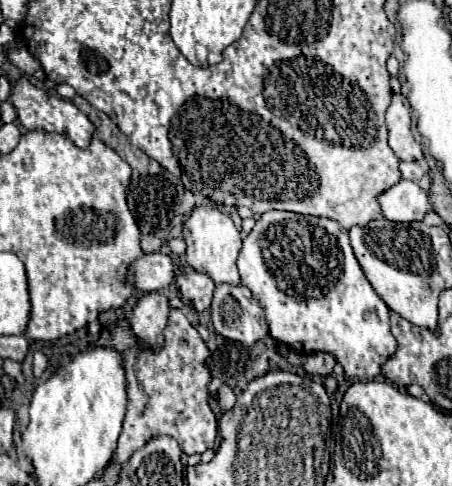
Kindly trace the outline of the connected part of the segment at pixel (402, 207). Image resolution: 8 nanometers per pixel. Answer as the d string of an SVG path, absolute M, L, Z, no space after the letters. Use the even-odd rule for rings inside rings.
M400 179L394 187L378 195L382 217L398 223L422 221L426 211L432 207L426 191L422 191L414 181Z

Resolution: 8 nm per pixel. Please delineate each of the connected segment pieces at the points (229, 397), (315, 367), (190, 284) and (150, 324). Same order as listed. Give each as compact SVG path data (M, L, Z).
M222 385L222 387L218 389L218 403L220 403L222 411L228 411L228 409L234 407L236 395L234 395L234 391L232 391L228 385Z
M309 353L302 354L302 368L310 375L328 376L332 374L337 361L330 353Z
M180 273L174 279L180 295L184 297L184 301L188 301L196 311L206 311L210 307L212 301L212 293L214 293L214 281L204 275L204 273Z
M146 293L144 297L140 297L138 305L134 307L132 315L128 317L132 333L138 339L138 351L144 351L144 349L160 351L164 347L164 327L166 327L166 321L168 321L168 311L170 311L170 307L168 307L166 295L162 295L162 293Z

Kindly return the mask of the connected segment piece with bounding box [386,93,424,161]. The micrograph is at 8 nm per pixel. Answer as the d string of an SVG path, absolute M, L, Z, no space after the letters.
M400 93L392 95L392 103L386 111L386 125L390 131L388 143L400 161L422 161L420 143L410 133L410 107Z

